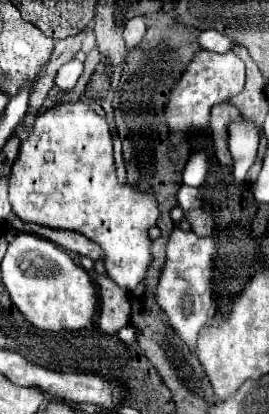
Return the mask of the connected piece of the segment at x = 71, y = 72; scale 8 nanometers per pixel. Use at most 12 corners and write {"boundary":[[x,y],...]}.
{"boundary":[[78,58],[58,70],[56,86],[64,92],[76,86],[82,76]]}

